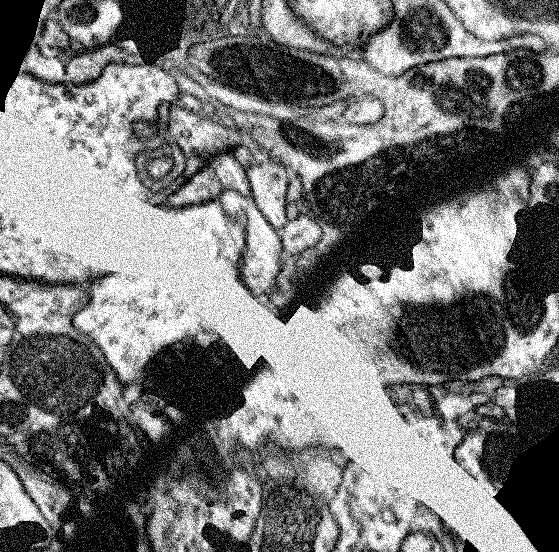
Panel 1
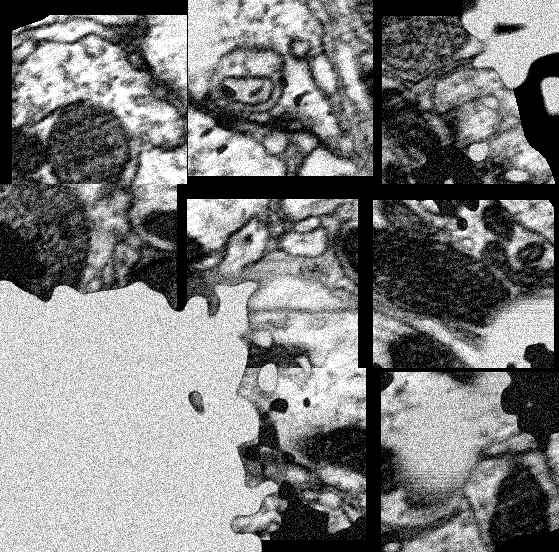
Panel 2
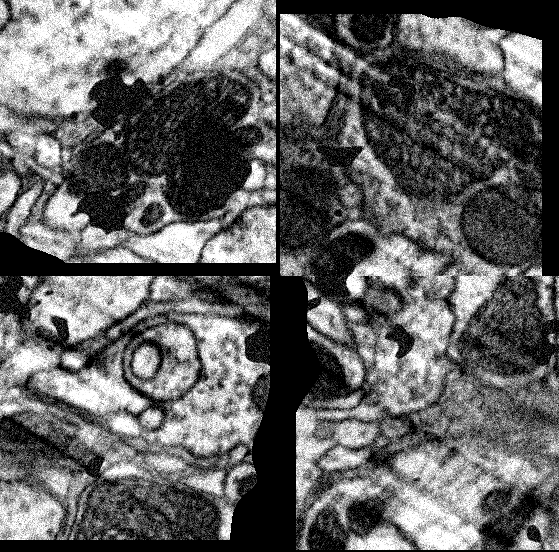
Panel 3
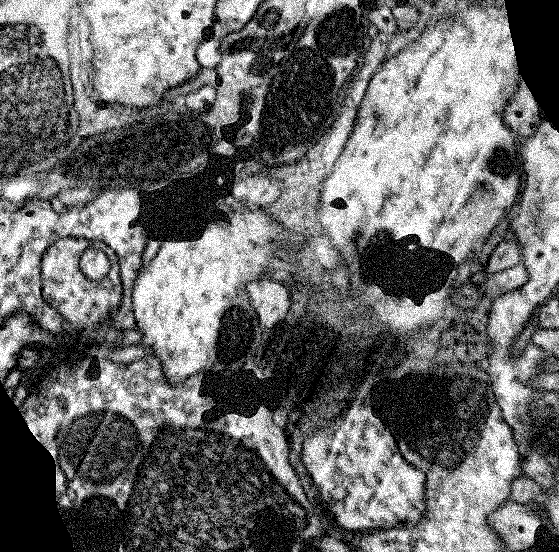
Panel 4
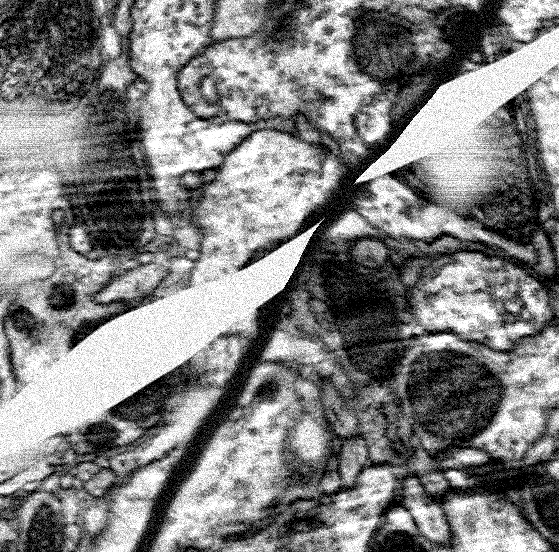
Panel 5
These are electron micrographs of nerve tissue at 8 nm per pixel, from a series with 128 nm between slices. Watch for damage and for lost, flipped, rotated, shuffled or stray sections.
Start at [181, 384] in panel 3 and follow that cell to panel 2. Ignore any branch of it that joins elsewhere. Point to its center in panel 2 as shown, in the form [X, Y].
[248, 62]

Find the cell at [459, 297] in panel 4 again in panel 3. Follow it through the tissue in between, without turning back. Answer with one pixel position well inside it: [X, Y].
[392, 428]

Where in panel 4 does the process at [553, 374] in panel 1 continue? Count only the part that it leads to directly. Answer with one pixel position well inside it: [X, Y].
[506, 256]

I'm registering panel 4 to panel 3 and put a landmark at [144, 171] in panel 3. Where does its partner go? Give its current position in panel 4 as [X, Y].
[304, 51]

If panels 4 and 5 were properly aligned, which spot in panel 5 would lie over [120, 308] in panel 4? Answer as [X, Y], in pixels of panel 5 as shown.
[265, 110]

